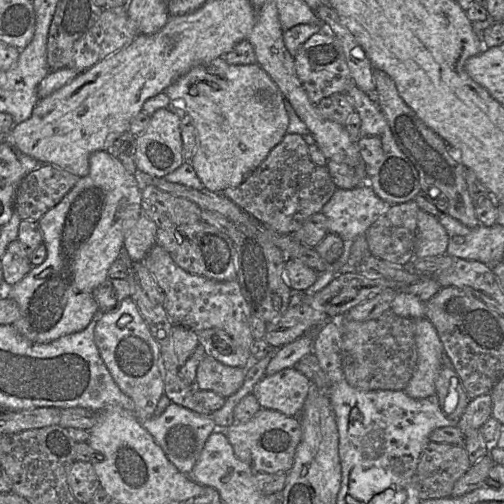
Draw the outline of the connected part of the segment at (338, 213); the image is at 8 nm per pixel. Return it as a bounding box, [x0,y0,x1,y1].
[307,184,391,294]

